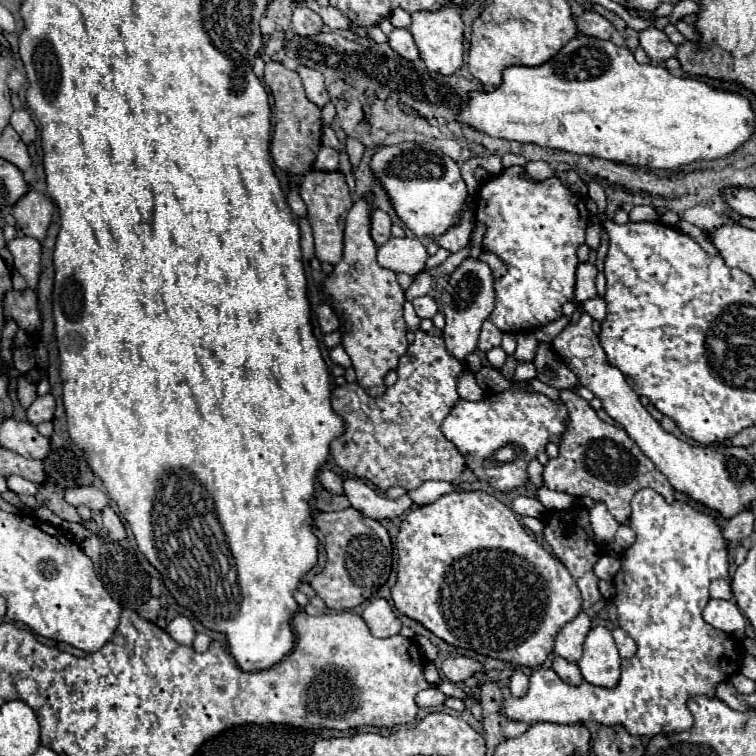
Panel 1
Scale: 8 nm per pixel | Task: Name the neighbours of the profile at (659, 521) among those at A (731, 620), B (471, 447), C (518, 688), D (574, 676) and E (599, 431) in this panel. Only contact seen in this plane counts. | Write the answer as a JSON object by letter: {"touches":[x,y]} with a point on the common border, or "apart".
{"A":{"touches":[714,626]},"B":"apart","C":{"touches":[527,689]},"D":{"touches":[565,680]},"E":{"touches":[653,490]}}

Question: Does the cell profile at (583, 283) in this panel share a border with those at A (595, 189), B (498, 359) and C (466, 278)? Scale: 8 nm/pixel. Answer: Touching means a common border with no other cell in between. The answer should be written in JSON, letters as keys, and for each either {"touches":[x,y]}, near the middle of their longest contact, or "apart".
{"A":"apart","B":"apart","C":"apart"}

